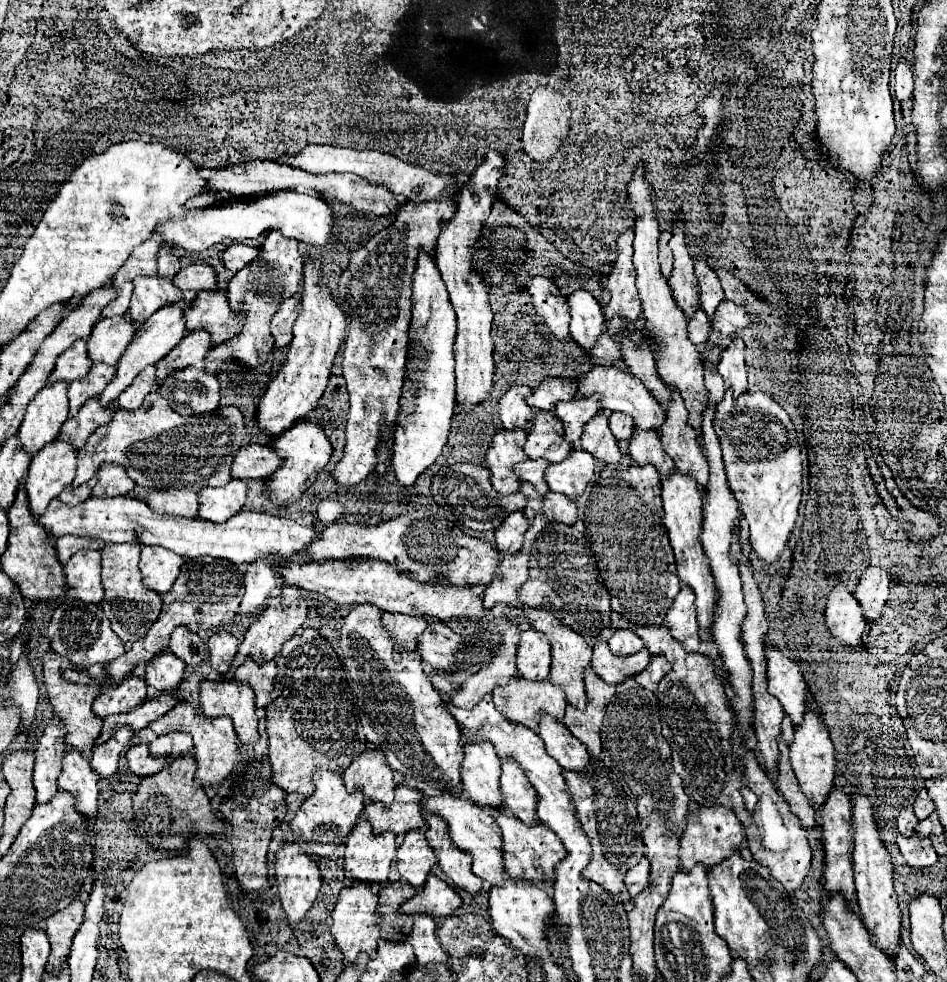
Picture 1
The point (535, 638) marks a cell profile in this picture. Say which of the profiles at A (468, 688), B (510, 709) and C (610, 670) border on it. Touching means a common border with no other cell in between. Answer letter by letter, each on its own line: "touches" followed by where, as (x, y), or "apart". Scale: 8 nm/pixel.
A: touches (516, 650)
B: touches (532, 679)
C: apart

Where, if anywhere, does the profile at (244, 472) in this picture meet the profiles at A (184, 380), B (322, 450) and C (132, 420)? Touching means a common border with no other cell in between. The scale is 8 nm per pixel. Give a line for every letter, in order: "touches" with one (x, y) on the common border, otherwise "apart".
A: apart
B: touches (280, 455)
C: touches (237, 452)

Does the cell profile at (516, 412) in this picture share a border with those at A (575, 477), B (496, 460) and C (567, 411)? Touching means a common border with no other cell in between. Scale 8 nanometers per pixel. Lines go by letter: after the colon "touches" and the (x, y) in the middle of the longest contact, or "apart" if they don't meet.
A: apart
B: touches (514, 428)
C: apart

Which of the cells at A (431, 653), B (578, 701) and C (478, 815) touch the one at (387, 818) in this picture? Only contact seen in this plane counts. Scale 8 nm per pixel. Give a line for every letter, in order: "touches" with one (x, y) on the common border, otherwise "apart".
A: apart
B: apart
C: touches (420, 802)

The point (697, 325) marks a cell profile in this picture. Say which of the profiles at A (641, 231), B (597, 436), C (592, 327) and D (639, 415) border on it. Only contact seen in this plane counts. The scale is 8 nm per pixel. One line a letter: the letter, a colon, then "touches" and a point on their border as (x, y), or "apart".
A: touches (688, 334)
B: apart
C: apart
D: apart

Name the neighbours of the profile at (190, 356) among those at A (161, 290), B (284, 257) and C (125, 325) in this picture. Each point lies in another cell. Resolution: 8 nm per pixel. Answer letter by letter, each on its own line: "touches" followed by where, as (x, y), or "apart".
A: apart
B: touches (205, 357)
C: apart

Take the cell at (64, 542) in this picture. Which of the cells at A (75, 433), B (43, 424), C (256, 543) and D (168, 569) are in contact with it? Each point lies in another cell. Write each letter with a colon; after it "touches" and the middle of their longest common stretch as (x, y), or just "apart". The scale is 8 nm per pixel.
A: apart
B: apart
C: touches (81, 537)
D: apart

